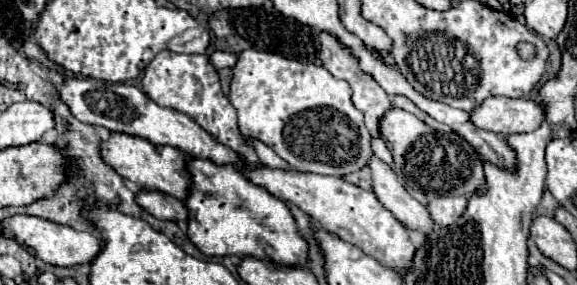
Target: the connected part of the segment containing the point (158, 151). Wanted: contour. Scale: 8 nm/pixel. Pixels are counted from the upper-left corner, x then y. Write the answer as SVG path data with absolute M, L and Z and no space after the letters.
M113 133L107 141L103 141L103 161L111 165L121 177L137 183L143 189L149 191L161 191L167 193L175 199L187 199L189 187L191 187L191 177L187 177L187 161L189 157L169 145L153 145L147 139L141 137L131 137L125 133Z

